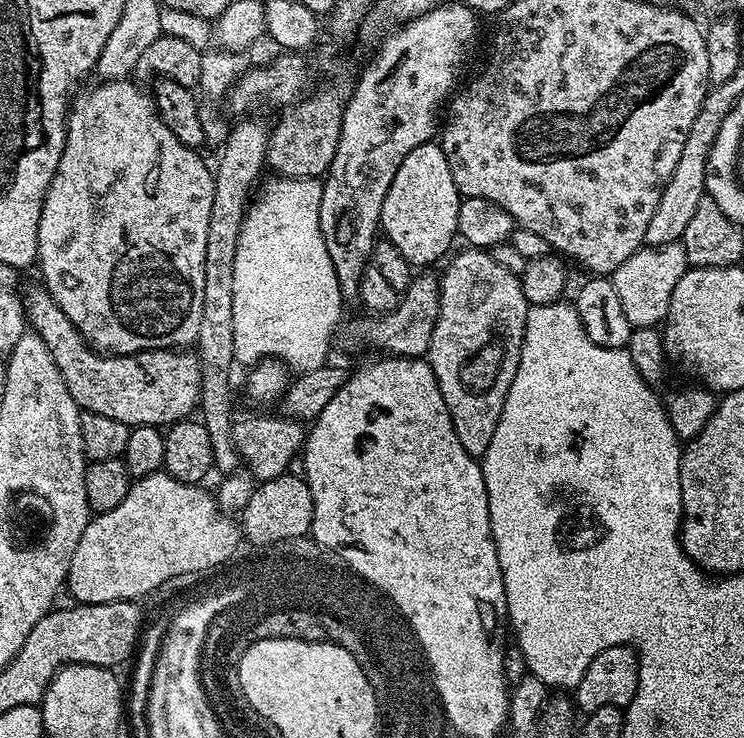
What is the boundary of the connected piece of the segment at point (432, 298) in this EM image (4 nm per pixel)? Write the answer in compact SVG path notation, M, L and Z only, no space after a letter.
M434 274L415 275L410 286L401 293L400 302L392 312L368 314L347 324L342 342L350 348L376 348L387 355L425 357L433 337L434 324L440 309L439 277Z

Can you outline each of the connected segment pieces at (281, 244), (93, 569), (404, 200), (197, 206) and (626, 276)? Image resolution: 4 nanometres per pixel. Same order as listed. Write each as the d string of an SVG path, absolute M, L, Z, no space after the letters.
M277 175L268 180L247 205L234 254L233 318L235 359L253 366L268 357L280 360L293 373L318 370L329 359L332 331L340 320L340 287L326 254L318 222L323 183L316 178Z
M161 470L141 476L129 487L126 498L114 506L114 510L106 510L99 514L93 515L89 519L86 530L82 538L78 538L78 550L74 550L74 558L70 562L70 570L66 581L66 592L73 596L76 604L105 604L115 600L135 600L139 601L140 596L148 596L155 588L163 586L167 580L172 580L175 576L180 576L183 572L204 572L224 566L229 557L229 553L234 550L236 544L236 528L232 528L233 517L229 513L222 511L220 505L216 503L216 497L211 491L207 492L204 486L200 484L183 484L178 482L174 477L169 476L167 472Z
M429 142L418 146L410 150L406 158L402 158L402 166L398 166L398 174L394 174L394 182L390 182L390 190L386 190L386 202L382 202L380 215L383 235L390 242L394 242L398 250L402 250L402 258L406 258L413 266L432 264L440 259L443 261L453 251L452 239L455 241L458 236L456 227L461 199L458 186L454 186L454 174L450 174L450 162L446 162L446 154L440 149L439 143Z
M131 79L122 80L106 80L97 83L97 88L92 88L89 92L81 91L79 95L71 101L70 111L68 113L68 123L64 129L64 149L62 150L62 158L58 162L58 170L54 174L54 178L48 187L48 193L44 199L42 206L42 218L38 222L38 269L44 275L42 280L43 287L54 298L54 302L62 310L62 314L66 314L66 318L70 318L70 322L74 322L74 326L83 334L85 340L92 345L98 352L111 354L113 356L135 356L138 352L149 352L150 350L158 350L159 348L175 348L177 350L187 349L189 346L195 345L198 338L198 326L202 323L202 285L204 284L206 270L206 230L210 226L210 208L213 205L215 178L213 169L208 168L206 161L200 157L201 153L195 148L186 146L182 142L178 142L178 137L172 133L170 126L166 126L166 122L160 117L160 112L156 108L156 101L152 99L147 91L144 92L136 84L131 84Z
M683 243L666 244L657 248L642 246L618 270L611 273L610 279L618 299L622 301L622 310L633 328L654 328L663 325L670 310L670 294L678 286L678 278L688 271L690 265L684 253Z

